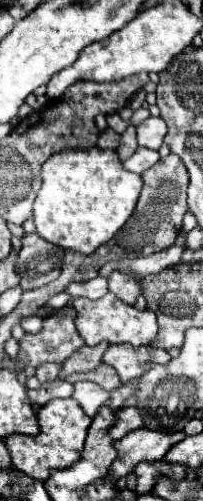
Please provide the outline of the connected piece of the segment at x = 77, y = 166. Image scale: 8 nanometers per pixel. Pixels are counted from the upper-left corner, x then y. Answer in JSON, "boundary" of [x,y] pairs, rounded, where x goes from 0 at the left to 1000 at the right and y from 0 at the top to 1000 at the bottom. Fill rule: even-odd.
{"boundary":[[[443,293],[266,305],[197,341],[207,369],[167,401],[177,465],[305,493],[453,505],[542,481],[640,437],[700,381],[700,353],[611,337],[571,301]]]}

